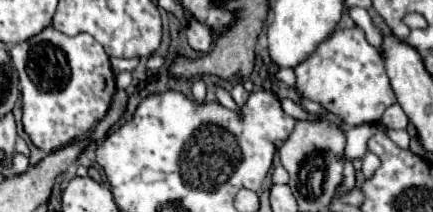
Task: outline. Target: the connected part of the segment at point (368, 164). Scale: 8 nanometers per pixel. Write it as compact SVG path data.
M367 151L367 153L365 153L365 157L363 157L363 169L361 169L361 171L363 171L363 175L365 175L365 177L371 177L371 173L379 167L379 163L381 163L381 161L379 161L379 157L377 157L375 153Z

